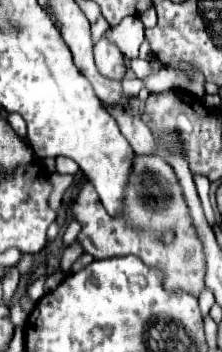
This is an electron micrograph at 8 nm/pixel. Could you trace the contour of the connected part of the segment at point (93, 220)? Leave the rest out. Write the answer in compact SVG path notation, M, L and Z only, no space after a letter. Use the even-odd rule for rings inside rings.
M134 154L134 174L130 174L130 186L126 186L126 212L130 214L130 222L106 214L104 206L98 202L96 190L90 186L90 182L84 182L70 210L72 218L82 224L78 234L82 250L96 260L134 254L146 262L146 266L158 268L164 274L166 290L182 290L198 298L198 294L204 290L206 272L202 242L198 242L194 226L190 226L190 214L186 214L186 200L182 198L174 170L170 170L170 164L166 164L160 154ZM162 230L174 230L174 242L162 242Z

